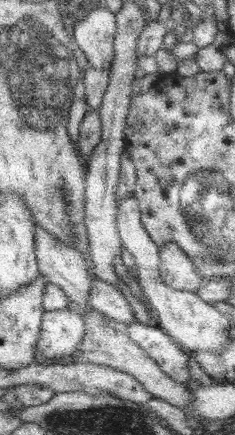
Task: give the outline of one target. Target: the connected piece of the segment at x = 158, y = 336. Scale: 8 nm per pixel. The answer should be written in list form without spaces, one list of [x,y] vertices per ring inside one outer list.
[[[136,321],[128,325],[126,334],[129,340],[149,355],[149,358],[161,368],[161,372],[165,372],[171,380],[179,384],[190,384],[189,354],[185,354],[156,323],[146,325]]]

